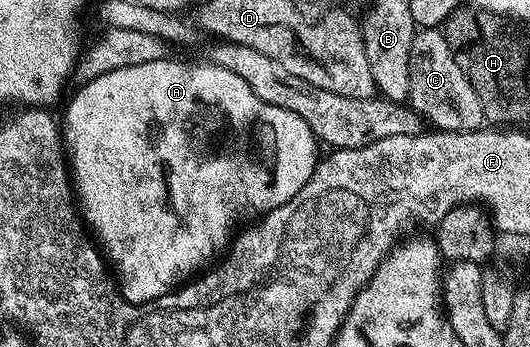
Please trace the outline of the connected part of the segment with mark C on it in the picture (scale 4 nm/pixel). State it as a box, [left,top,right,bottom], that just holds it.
[408,28,484,132]

